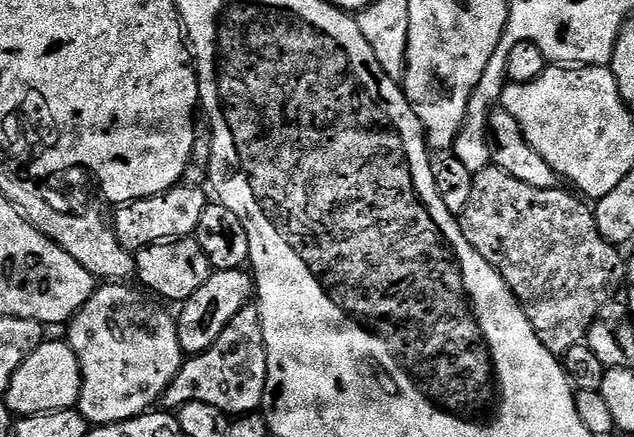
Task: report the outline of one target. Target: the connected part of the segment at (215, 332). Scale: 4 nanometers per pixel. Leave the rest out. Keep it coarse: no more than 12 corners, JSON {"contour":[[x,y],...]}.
{"contour":[[213,271],[183,301],[178,342],[188,356],[218,342],[253,299],[247,271]]}

